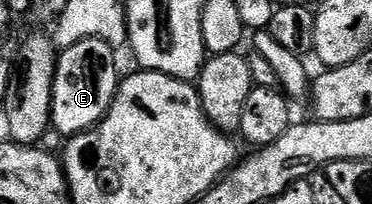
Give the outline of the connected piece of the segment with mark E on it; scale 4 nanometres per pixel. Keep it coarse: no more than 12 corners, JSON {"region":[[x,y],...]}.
{"region":[[97,38],[56,59],[51,129],[91,130],[122,73]]}

